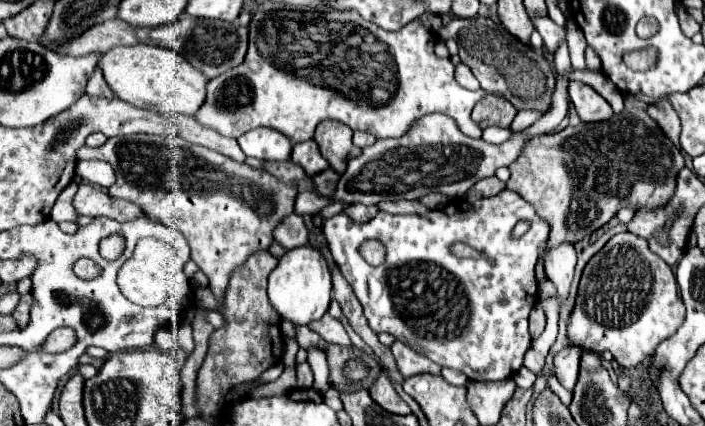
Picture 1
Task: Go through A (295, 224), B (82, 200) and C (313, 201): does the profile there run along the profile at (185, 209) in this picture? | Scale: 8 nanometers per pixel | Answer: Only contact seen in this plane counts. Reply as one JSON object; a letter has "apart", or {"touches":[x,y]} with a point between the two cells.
{"A":{"touches":[279,222]},"B":{"touches":[126,200]},"C":{"touches":[294,202]}}

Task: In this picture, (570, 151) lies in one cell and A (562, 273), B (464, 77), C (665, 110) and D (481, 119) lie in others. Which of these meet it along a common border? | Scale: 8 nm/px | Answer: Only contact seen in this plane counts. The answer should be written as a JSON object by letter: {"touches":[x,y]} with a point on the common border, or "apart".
{"A":{"touches":[560,244]},"B":"apart","C":{"touches":[661,128]},"D":"apart"}

